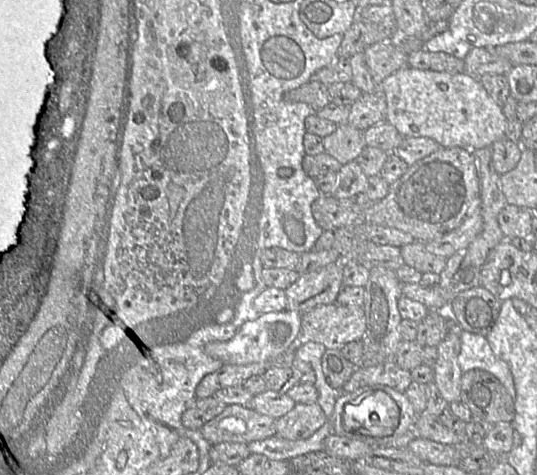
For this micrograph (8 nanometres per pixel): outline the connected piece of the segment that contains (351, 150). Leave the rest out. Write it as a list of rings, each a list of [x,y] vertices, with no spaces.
[[[349,123],[338,125],[336,130],[322,141],[324,153],[329,154],[342,165],[355,161],[366,146],[364,131]]]

